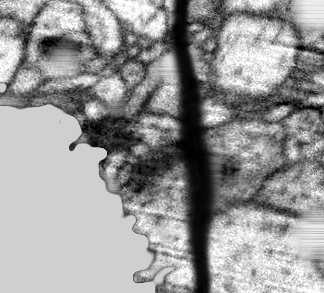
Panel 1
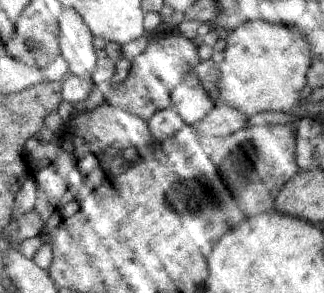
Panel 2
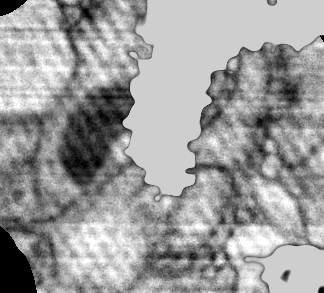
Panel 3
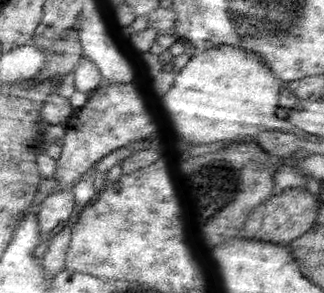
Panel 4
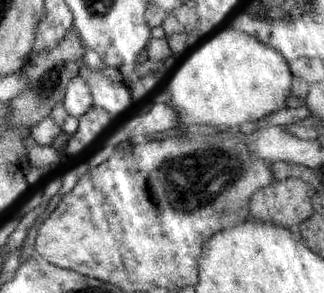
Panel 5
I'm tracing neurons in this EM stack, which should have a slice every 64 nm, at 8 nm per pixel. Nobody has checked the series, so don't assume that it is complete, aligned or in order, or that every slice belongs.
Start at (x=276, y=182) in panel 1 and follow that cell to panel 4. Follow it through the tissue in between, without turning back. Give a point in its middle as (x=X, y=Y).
(x=289, y=216)

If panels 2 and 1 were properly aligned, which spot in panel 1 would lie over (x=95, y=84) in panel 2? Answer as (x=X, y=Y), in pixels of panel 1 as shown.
(x=123, y=84)

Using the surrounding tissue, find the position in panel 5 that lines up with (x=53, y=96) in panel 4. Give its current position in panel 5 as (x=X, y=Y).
(x=49, y=115)

